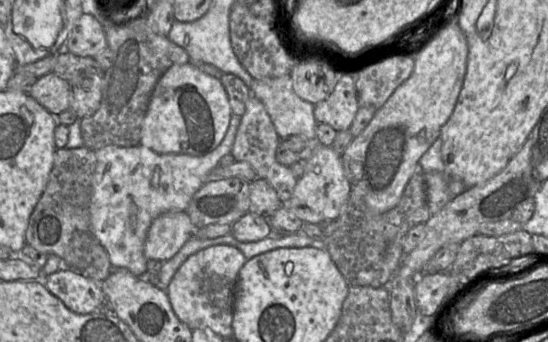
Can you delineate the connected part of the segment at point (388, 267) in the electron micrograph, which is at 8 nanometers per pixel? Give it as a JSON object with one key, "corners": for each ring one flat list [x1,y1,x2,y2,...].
{"corners":[[418,164,403,191,400,201,389,211,376,213,370,210,362,197,351,191,342,213,336,219,335,231,323,238,324,249,328,251,332,261,349,286,383,287,391,280,401,265,404,256,402,250,403,237,412,227,419,223,426,223,430,216,425,188,425,172]]}

